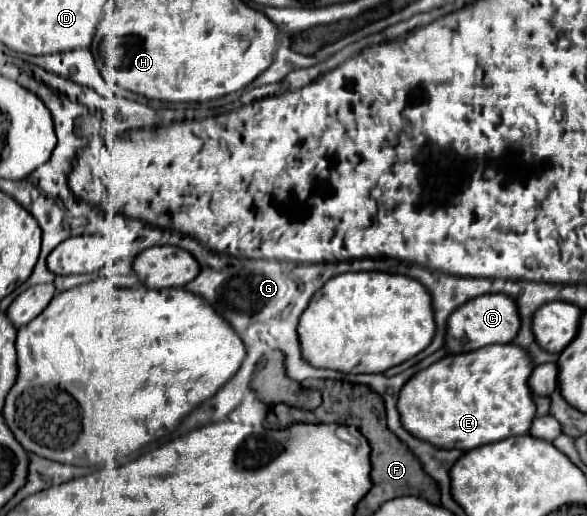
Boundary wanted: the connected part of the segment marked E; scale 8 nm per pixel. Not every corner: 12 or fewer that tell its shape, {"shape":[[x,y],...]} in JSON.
{"shape":[[513,343],[448,355],[398,399],[440,449],[526,435],[532,357]]}

